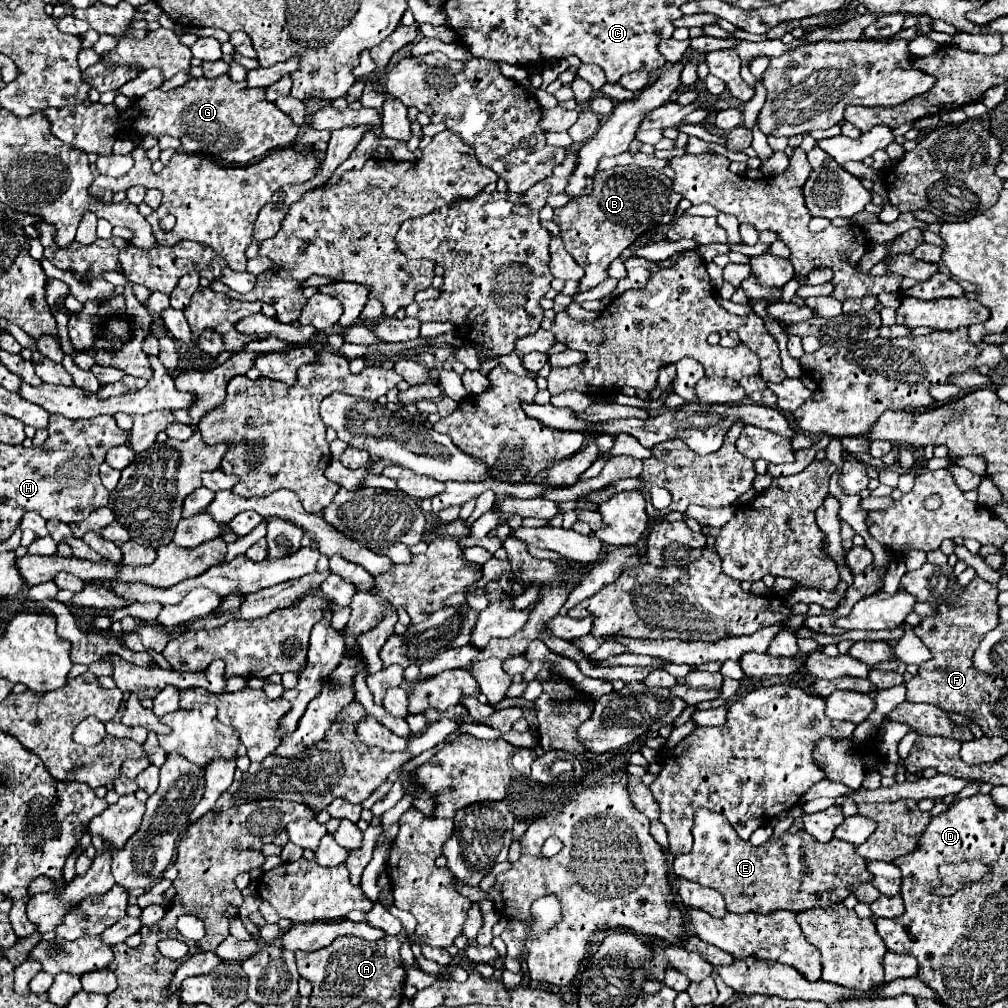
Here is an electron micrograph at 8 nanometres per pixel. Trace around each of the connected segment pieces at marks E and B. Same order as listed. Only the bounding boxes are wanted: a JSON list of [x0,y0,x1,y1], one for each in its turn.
[[673,807,871,913],[553,165,683,291]]

